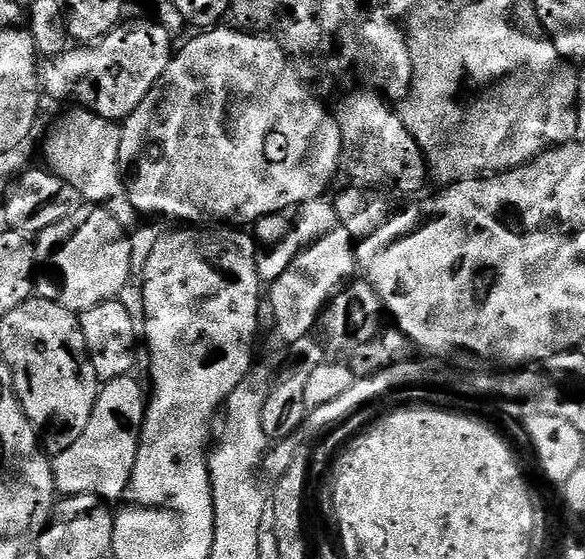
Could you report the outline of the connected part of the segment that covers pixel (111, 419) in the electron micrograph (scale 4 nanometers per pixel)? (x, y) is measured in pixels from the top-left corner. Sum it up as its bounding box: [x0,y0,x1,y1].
[53,375,147,501]

